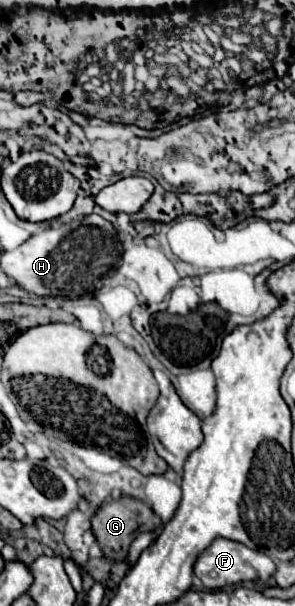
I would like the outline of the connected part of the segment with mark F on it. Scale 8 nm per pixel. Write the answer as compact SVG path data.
M215 539L197 559L195 563L195 575L203 581L209 589L223 589L225 585L241 583L241 581L267 581L275 573L275 563L265 553L253 551L245 547L243 543L229 541L229 539Z

